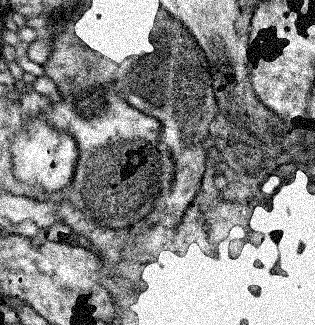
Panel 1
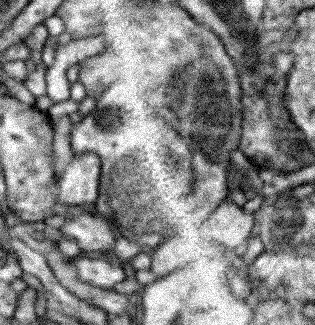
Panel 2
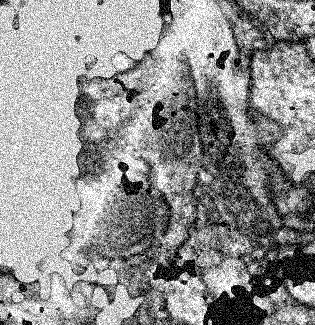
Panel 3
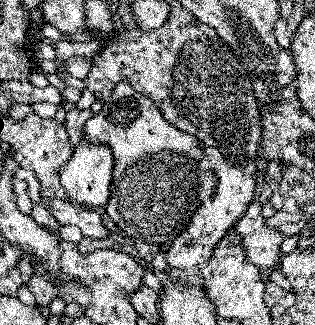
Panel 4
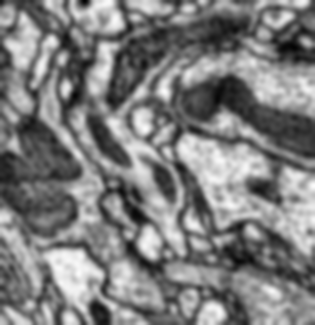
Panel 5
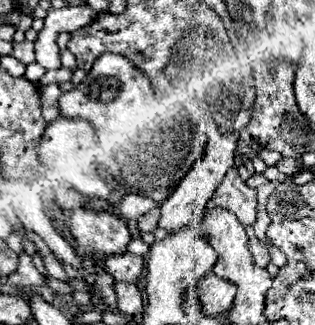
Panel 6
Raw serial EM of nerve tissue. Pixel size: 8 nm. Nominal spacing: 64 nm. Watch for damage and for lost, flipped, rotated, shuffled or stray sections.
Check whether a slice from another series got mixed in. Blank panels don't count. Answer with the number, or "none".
5

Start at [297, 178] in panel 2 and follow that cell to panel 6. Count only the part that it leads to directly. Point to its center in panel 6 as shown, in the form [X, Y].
[312, 159]

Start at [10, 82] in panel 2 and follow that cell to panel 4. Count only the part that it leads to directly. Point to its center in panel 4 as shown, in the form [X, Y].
[45, 111]

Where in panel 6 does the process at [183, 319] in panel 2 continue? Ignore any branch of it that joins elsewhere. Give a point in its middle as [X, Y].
[218, 297]

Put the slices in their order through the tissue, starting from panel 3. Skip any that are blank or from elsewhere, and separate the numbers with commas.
3, 1, 4, 6, 2

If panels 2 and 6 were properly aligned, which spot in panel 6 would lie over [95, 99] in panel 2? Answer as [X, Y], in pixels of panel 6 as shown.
[86, 69]

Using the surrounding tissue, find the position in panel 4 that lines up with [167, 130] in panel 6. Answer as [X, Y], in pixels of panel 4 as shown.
[170, 174]

